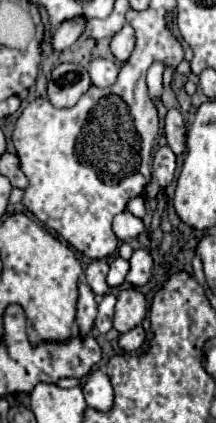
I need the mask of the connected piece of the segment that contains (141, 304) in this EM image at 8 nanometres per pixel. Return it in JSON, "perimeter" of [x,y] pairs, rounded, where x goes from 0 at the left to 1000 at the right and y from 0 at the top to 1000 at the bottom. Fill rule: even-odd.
{"perimeter":[[[620,681],[565,686],[546,695],[546,719],[537,719],[537,738],[528,738],[528,775],[574,790],[593,780],[611,780],[620,771],[657,766],[657,757],[676,752],[676,704],[667,695],[648,695]]]}

